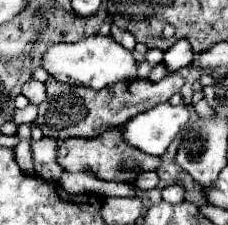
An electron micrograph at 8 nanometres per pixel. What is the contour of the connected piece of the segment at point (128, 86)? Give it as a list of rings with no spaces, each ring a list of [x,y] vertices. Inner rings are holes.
[[[175,74],[165,76],[161,82],[149,82],[149,80],[127,80],[117,82],[113,86],[107,86],[103,90],[93,90],[87,86],[65,86],[63,82],[57,82],[55,78],[49,78],[45,82],[47,98],[37,106],[39,114],[35,124],[41,128],[43,136],[55,138],[55,140],[67,140],[73,136],[95,136],[109,128],[123,126],[133,114],[139,114],[141,110],[149,110],[165,100],[169,100],[173,94],[181,90],[185,84],[185,78]]]

